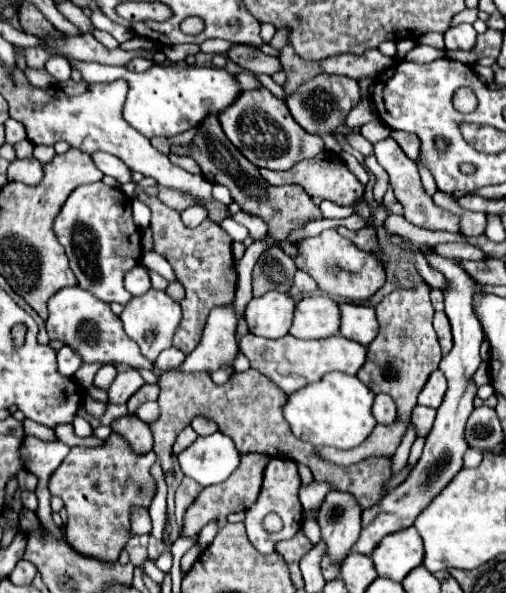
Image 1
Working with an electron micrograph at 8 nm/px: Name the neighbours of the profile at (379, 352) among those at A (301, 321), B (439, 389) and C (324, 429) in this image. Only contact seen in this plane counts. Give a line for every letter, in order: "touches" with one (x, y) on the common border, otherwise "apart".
A: apart
B: touches (424, 384)
C: touches (348, 448)

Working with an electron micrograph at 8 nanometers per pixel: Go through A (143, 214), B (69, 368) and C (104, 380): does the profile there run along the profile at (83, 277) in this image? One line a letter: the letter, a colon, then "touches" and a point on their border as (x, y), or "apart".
A: touches (132, 216)
B: apart
C: apart

